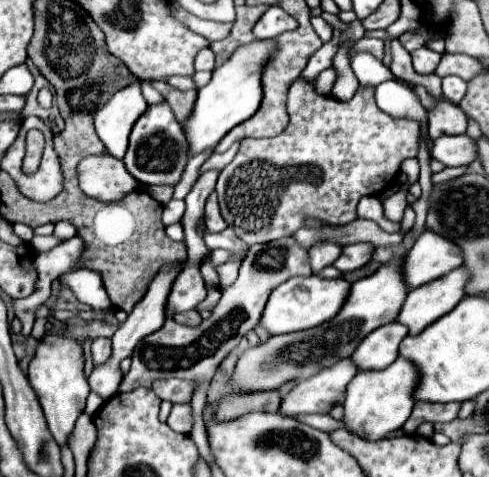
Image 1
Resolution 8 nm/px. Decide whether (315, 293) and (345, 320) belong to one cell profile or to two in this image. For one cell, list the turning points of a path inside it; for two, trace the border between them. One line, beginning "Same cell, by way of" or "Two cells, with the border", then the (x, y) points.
Two cells, with the border (271, 336), (308, 330), (312, 327), (320, 326), (326, 321), (330, 321), (342, 308), (350, 292), (351, 284)

